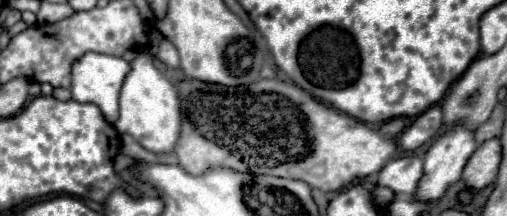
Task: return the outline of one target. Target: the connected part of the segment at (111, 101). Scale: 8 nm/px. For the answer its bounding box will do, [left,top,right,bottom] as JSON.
[72,52,130,124]

